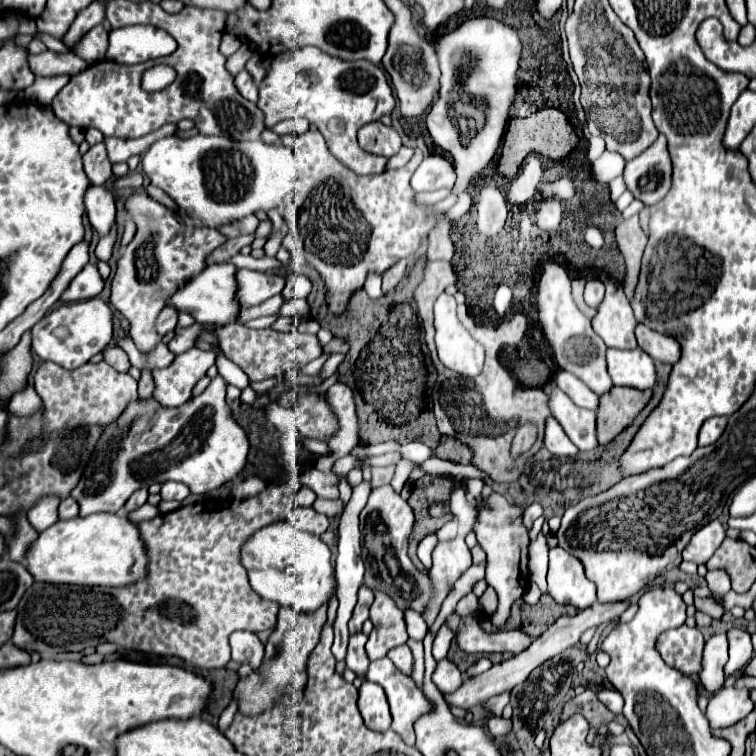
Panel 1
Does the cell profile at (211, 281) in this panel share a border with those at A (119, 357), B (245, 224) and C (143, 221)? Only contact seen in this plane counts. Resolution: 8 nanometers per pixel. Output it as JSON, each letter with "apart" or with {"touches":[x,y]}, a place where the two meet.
{"A":"apart","B":"apart","C":{"touches":[184,283]}}

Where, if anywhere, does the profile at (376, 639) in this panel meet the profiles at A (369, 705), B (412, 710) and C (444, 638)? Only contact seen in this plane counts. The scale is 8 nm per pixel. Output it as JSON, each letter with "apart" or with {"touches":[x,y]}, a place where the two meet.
{"A":"apart","B":{"touches":[378,658]},"C":"apart"}

